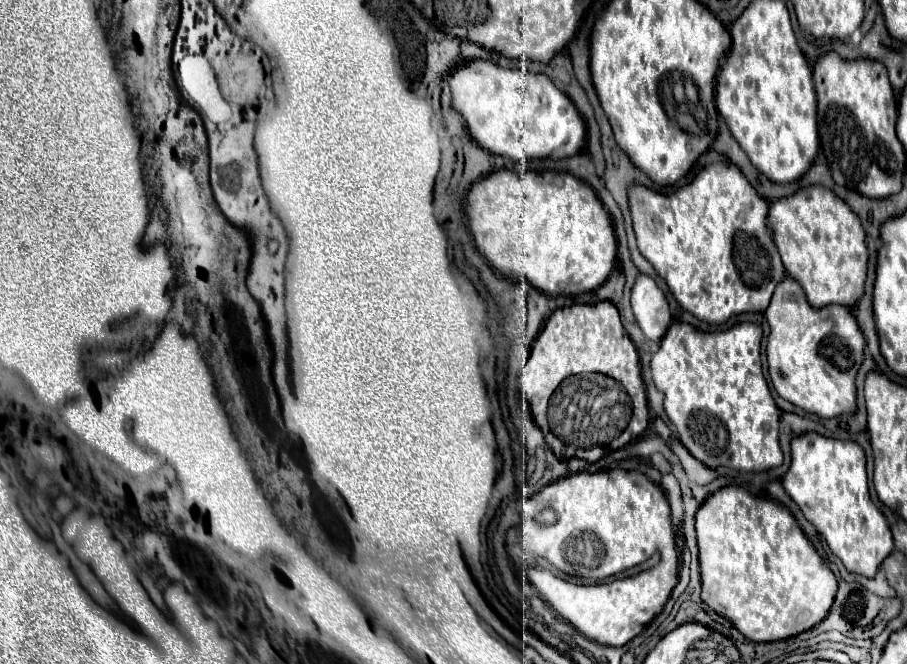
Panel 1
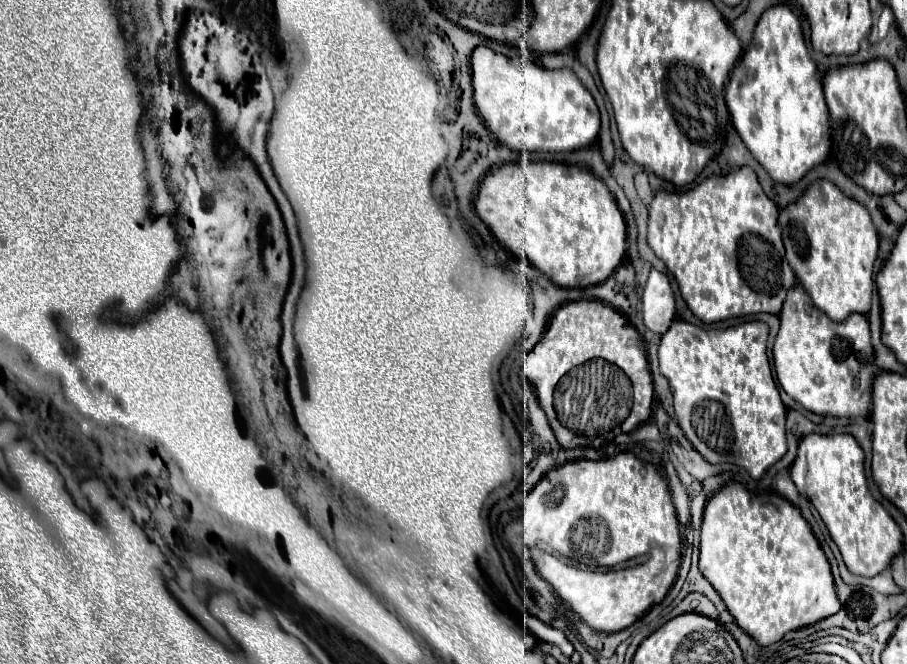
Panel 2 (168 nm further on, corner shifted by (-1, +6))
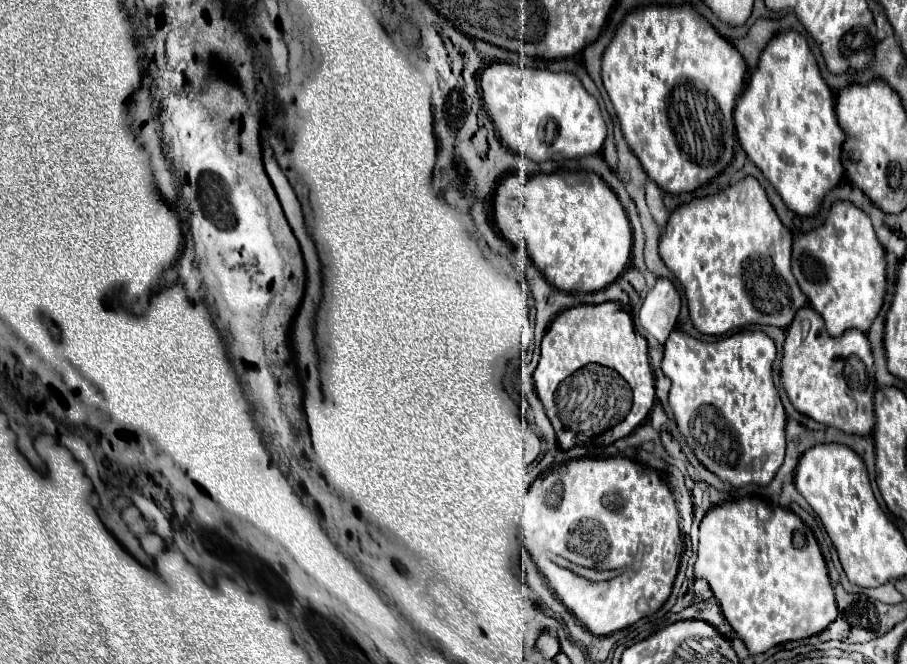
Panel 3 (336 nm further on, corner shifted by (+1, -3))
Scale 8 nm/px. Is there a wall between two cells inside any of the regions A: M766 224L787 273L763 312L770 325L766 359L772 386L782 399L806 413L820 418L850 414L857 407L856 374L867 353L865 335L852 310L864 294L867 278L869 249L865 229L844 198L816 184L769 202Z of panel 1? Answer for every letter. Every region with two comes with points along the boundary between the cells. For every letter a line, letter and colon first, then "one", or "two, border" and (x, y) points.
A: two, border (787, 276), (791, 276), (799, 284), (811, 306), (820, 307), (841, 303), (851, 309)

